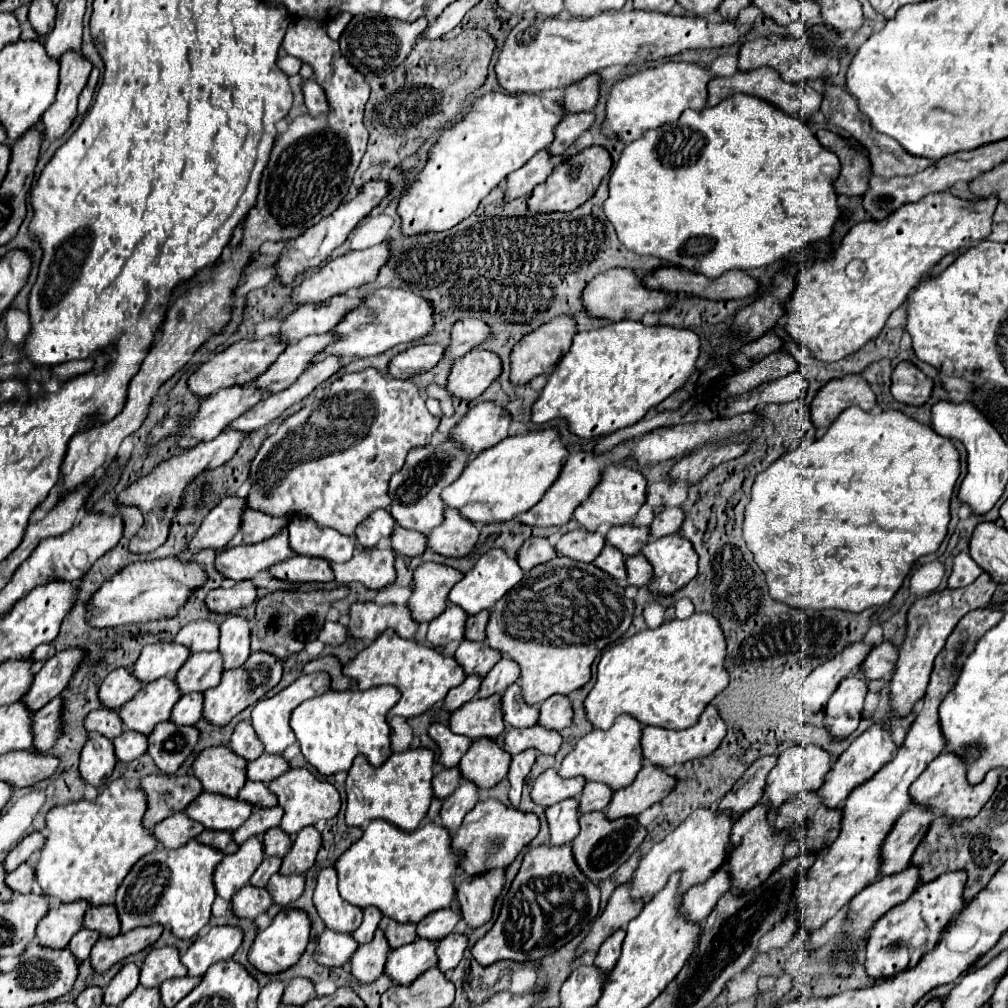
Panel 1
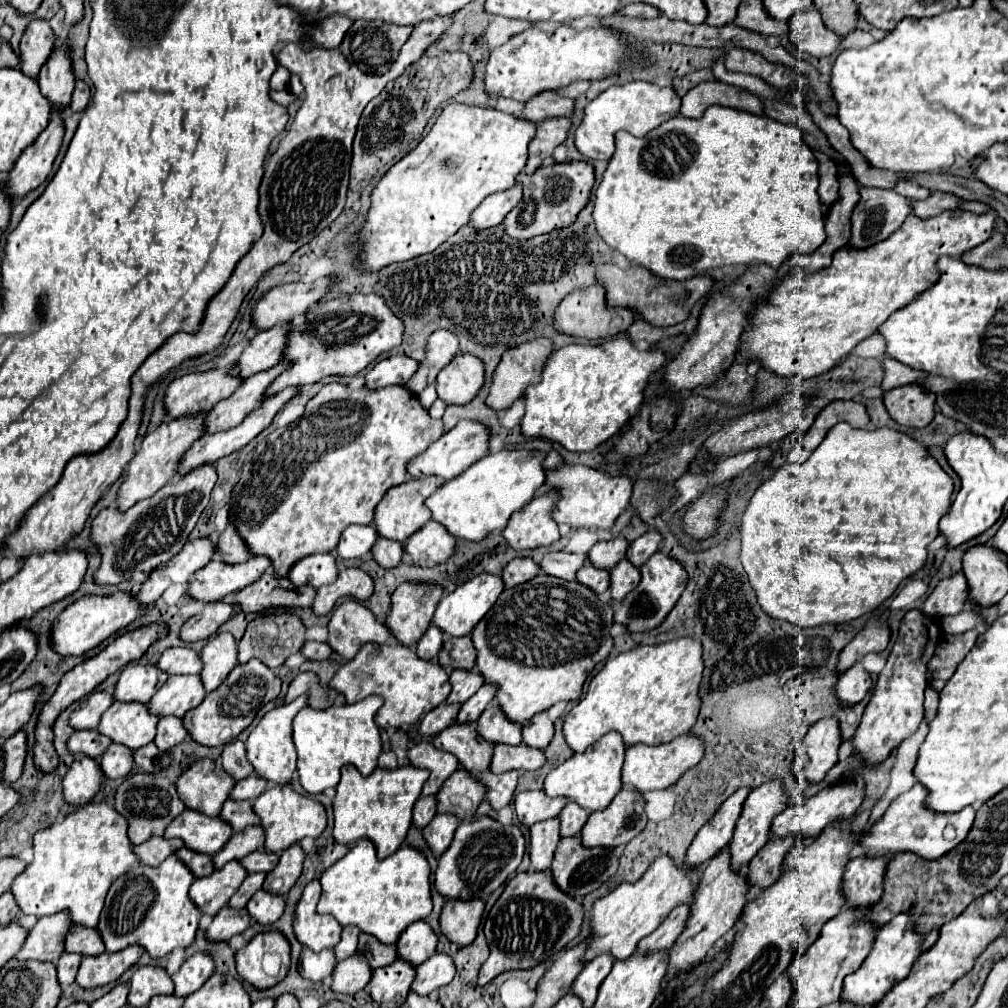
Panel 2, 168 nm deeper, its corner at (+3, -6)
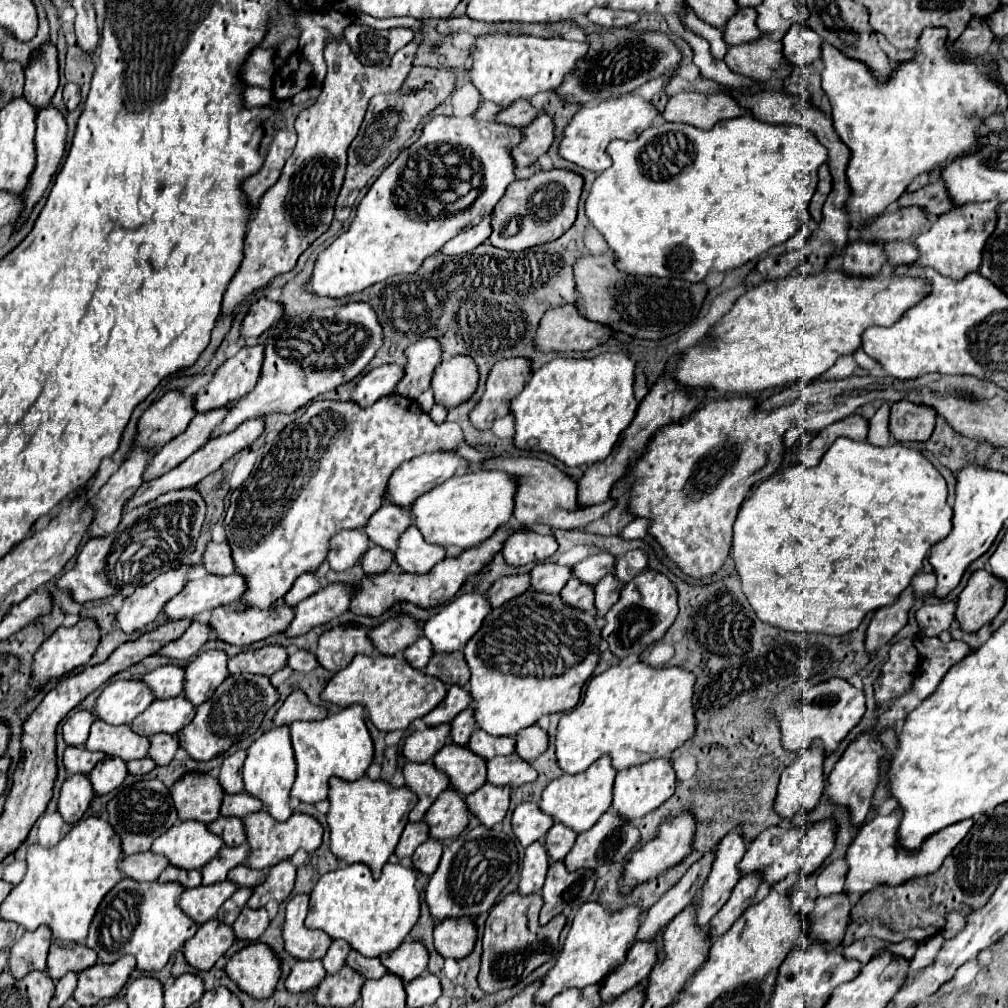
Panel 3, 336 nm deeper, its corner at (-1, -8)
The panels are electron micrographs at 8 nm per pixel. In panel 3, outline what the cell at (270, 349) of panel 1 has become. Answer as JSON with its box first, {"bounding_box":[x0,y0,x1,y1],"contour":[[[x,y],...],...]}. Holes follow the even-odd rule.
{"bounding_box":[137,390,195,448],"contour":[[[171,390],[139,418],[137,446],[159,448],[167,444],[177,434],[185,432],[195,410],[195,396],[187,396],[181,390]]]}

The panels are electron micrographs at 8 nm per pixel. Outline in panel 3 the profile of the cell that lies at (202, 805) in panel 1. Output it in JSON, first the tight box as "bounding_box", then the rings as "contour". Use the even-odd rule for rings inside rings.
{"bounding_box":[151,820,223,870],"contour":[[[179,820],[153,842],[151,850],[165,854],[173,866],[201,870],[209,860],[213,860],[213,856],[217,856],[223,846],[223,838],[213,834],[203,822],[197,824],[193,820]]]}

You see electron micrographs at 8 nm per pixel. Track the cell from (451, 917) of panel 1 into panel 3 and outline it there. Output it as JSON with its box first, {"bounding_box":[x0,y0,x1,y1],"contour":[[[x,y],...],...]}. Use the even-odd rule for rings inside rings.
{"bounding_box":[381,940,429,982],"contour":[[[421,940],[403,942],[397,950],[381,956],[381,962],[391,974],[403,978],[403,982],[411,982],[421,976],[429,964],[429,952]]]}

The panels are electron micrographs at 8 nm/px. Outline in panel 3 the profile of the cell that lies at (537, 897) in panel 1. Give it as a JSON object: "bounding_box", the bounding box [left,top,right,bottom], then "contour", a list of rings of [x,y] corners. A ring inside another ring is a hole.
{"bounding_box":[479,890,567,992],"contour":[[[517,890],[497,902],[485,922],[483,934],[483,958],[479,972],[479,988],[483,992],[497,992],[525,980],[535,968],[557,958],[559,934],[567,922],[565,916],[553,916],[545,926],[539,924],[539,910],[543,906],[541,894],[521,896]]]}

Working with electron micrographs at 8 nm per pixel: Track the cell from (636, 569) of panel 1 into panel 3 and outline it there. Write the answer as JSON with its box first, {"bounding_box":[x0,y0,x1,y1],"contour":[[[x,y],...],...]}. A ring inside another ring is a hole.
{"bounding_box":[595,574,625,616],"contour":[[[607,574],[603,576],[603,580],[595,586],[595,606],[597,606],[597,616],[605,616],[609,612],[609,608],[619,600],[621,596],[621,588],[625,584],[621,584],[617,580],[617,576]]]}

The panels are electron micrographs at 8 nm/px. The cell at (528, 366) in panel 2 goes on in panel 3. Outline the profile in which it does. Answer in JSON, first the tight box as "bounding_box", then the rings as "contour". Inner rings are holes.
{"bounding_box":[469,360,531,430],"contour":[[[499,360],[487,378],[487,388],[481,402],[469,414],[471,422],[479,430],[491,428],[495,418],[509,414],[509,400],[521,392],[527,378],[531,376],[529,360]]]}

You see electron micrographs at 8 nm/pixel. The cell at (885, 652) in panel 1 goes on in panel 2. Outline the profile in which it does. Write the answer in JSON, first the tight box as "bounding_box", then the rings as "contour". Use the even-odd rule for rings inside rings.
{"bounding_box":[835,662,871,706],"contour":[[[857,662],[849,670],[845,670],[837,684],[835,684],[835,698],[841,702],[841,706],[853,706],[865,698],[865,694],[871,688],[871,676],[863,670],[863,666]]]}

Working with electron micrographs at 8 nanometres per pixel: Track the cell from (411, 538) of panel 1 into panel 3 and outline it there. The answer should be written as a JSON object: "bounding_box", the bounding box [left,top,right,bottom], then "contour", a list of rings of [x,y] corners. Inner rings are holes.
{"bounding_box":[361,546,393,574],"contour":[[[371,546],[363,556],[361,556],[361,566],[367,574],[379,574],[379,572],[387,572],[389,566],[393,564],[393,552]]]}

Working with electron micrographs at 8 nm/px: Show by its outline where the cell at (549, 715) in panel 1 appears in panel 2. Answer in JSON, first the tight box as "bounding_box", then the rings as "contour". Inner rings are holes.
{"bounding_box":[521,712,553,750],"contour":[[[539,712],[523,726],[521,734],[527,746],[543,750],[553,738],[553,722],[547,718],[547,712]]]}

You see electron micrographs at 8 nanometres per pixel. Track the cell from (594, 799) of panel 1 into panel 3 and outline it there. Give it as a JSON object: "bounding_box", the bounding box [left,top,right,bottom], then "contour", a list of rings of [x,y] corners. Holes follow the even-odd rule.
{"bounding_box":[545,824,577,860],"contour":[[[553,824],[553,828],[547,832],[545,844],[551,860],[563,860],[563,856],[573,848],[577,838],[577,832],[571,828],[565,828],[565,824]]]}

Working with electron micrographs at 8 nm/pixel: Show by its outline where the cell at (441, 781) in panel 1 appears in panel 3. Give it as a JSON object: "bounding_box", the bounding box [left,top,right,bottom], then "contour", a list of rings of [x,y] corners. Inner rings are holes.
{"bounding_box":[395,820,429,858],"contour":[[[419,820],[419,822],[409,822],[401,834],[401,840],[397,844],[397,850],[395,854],[399,858],[403,856],[411,856],[415,852],[415,848],[419,844],[423,844],[425,840],[429,838],[429,826],[425,824],[425,820]]]}

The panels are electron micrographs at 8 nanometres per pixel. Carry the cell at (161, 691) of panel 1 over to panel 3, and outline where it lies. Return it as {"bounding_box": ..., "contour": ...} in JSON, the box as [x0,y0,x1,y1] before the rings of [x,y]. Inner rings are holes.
{"bounding_box":[85,720,149,762],"contour":[[[95,720],[85,746],[89,750],[101,750],[107,756],[117,756],[117,758],[129,762],[129,760],[147,756],[149,738],[137,736],[129,728],[129,724],[113,726],[113,724],[105,724],[105,720]]]}

